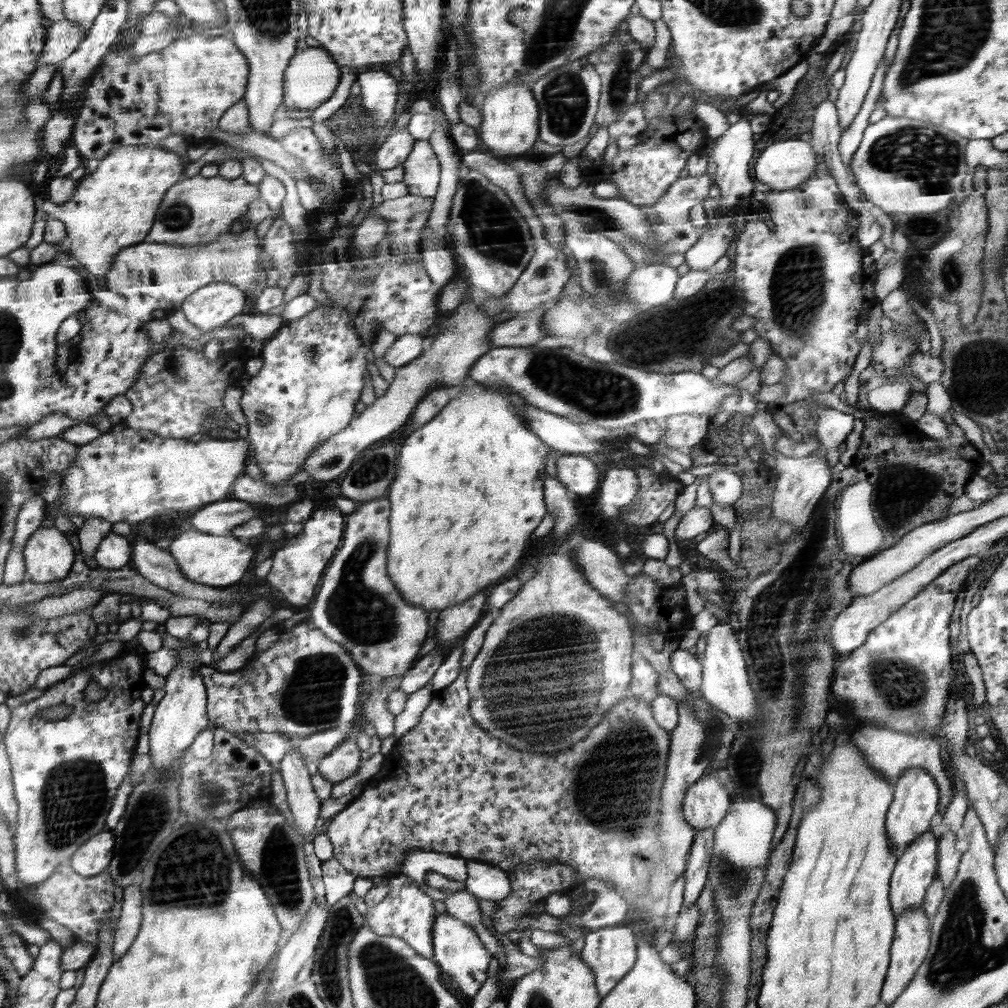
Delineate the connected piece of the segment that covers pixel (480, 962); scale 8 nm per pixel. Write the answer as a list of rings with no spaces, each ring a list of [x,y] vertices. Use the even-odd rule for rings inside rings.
[[[447,913],[438,914],[437,921],[433,927],[433,961],[442,967],[445,971],[460,985],[460,989],[468,995],[474,997],[478,990],[484,985],[488,979],[490,960],[494,956],[484,947],[484,943],[480,940],[480,933],[475,931],[470,925],[462,920],[454,918]]]

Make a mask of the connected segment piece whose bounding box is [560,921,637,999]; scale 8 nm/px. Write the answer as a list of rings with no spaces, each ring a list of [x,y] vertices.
[[[562,921],[560,925],[560,934],[570,941],[574,942],[578,937],[584,935],[585,945],[580,953],[582,961],[586,962],[595,976],[595,984],[604,999],[617,985],[618,982],[626,975],[634,966],[637,959],[636,938],[630,927],[626,926],[606,926],[600,930],[587,929],[584,931],[578,925],[568,925],[566,921]]]

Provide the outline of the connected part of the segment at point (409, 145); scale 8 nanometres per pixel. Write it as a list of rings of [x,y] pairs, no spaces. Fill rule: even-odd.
[[[407,127],[390,133],[390,136],[384,135],[382,140],[382,145],[378,146],[376,152],[376,161],[380,170],[388,170],[403,165],[407,158],[413,155],[417,141]]]

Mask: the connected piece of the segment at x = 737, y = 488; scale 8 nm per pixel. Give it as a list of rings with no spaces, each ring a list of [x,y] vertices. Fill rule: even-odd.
[[[732,468],[716,469],[709,474],[708,486],[717,506],[732,506],[742,494],[742,481]]]

